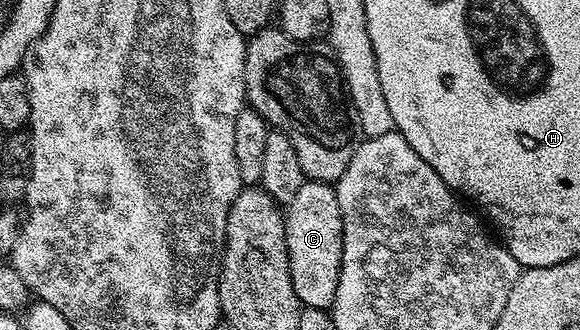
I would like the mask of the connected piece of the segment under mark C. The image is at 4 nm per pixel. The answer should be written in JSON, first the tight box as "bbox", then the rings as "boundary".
{"bbox":[283,180,343,310],"boundary":[[[304,180],[293,203],[285,207],[283,222],[293,291],[297,291],[300,306],[330,310],[337,295],[337,279],[341,271],[343,250],[343,220],[341,207],[337,207],[334,184]]]}

